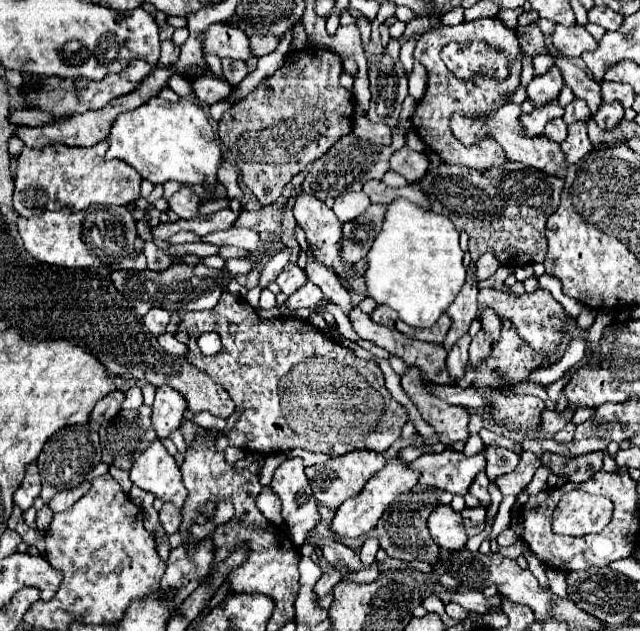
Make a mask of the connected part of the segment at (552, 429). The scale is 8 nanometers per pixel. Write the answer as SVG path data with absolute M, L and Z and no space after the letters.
M544 409L542 411L542 425L540 425L540 431L544 433L544 435L554 435L554 433L558 433L560 429L564 429L566 427L566 423L568 421L572 421L572 415L574 415L574 411L548 411L548 409Z

